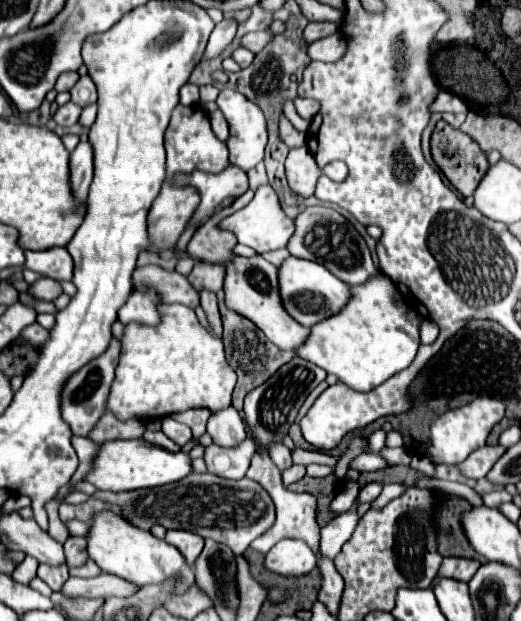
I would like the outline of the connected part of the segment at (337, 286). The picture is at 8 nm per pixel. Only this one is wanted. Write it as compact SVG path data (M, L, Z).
M289 256L279 266L279 296L283 298L283 308L289 312L289 316L293 316L293 320L297 320L299 324L311 328L313 324L331 314L337 314L343 308L349 298L349 286L333 276L325 266Z

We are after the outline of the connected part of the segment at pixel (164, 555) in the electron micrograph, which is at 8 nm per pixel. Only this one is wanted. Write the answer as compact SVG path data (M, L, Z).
M101 510L93 514L89 524L89 534L87 534L87 554L103 572L121 576L137 586L147 586L155 582L159 584L171 578L171 574L179 574L177 592L185 592L195 582L195 574L191 566L185 562L179 550L169 546L165 540L155 538L151 532L143 532L141 528L127 524L123 516L111 510Z

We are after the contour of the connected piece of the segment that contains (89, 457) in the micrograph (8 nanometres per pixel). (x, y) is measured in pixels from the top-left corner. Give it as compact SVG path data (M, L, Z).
M73 436L73 438L71 438L71 444L73 444L73 448L75 448L77 456L79 456L79 468L77 468L75 476L71 478L71 482L69 482L67 486L63 486L63 488L61 488L61 492L57 494L57 498L67 496L73 484L77 484L77 482L85 480L85 474L89 472L91 462L93 462L93 456L95 456L95 452L97 452L97 448L99 448L99 444L97 444L97 442L91 442L89 438L83 438L83 436Z

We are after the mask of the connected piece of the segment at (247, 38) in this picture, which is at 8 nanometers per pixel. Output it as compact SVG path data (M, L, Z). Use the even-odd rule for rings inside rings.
M261 30L261 32L249 32L249 34L245 34L241 38L241 44L243 44L243 48L251 50L253 54L257 54L261 48L265 48L265 44L269 42L269 38L271 38L271 34L265 32L265 30Z

